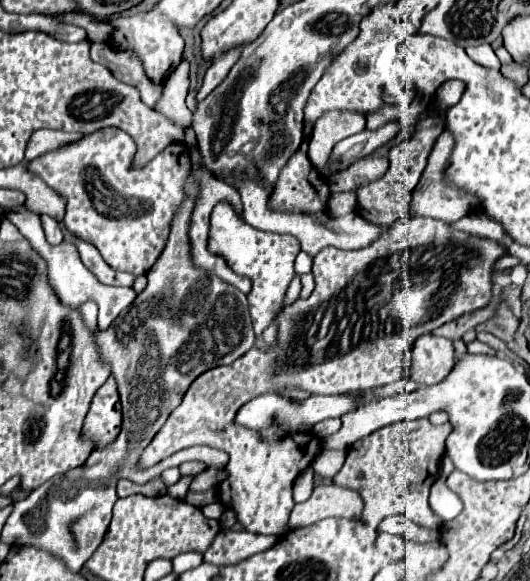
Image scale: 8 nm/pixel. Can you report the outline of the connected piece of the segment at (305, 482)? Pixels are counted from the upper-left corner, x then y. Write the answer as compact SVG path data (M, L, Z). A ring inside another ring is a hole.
M309 466L294 483L294 502L308 500L314 488L314 470Z

